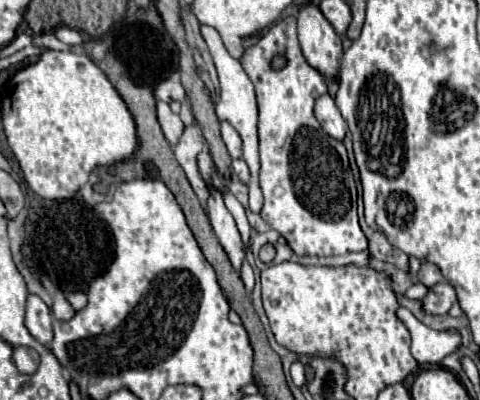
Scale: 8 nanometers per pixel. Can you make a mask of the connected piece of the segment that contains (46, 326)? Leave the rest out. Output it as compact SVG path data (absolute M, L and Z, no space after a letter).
M29 296L27 298L27 312L25 312L25 326L29 330L29 334L39 340L43 346L47 346L53 338L53 330L51 330L51 310L47 308L47 304L39 298L39 296Z

